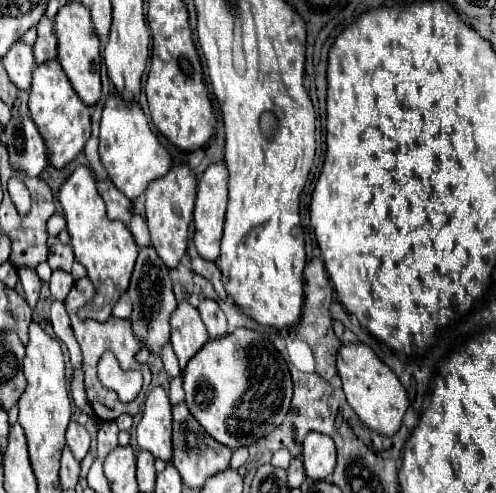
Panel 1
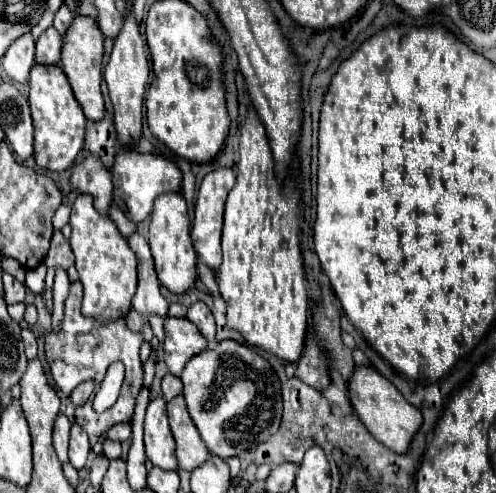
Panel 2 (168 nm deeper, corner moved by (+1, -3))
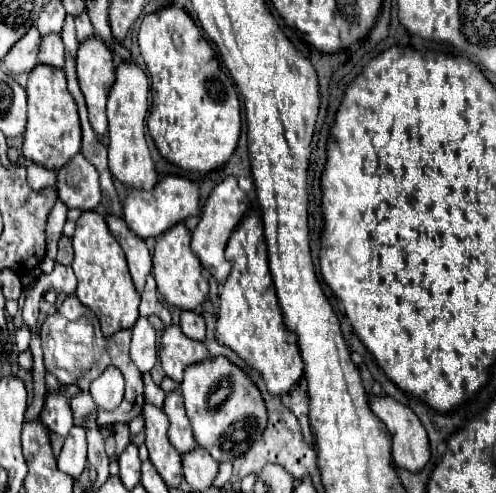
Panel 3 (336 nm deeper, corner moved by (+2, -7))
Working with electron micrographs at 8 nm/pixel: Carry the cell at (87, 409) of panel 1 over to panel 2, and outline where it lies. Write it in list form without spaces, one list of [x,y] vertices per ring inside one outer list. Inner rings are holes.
[[[56,268],[56,278],[54,278],[54,310],[52,310],[52,328],[60,326],[62,320],[62,308],[64,308],[64,298],[68,296],[68,286],[70,280],[66,276],[66,270]]]

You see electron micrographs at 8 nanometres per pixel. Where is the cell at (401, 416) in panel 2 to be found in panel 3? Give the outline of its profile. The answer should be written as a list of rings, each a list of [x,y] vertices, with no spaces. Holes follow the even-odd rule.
[[[385,394],[383,396],[369,396],[369,406],[371,406],[371,412],[387,426],[387,432],[393,442],[391,448],[393,448],[395,466],[407,468],[409,472],[419,472],[429,460],[429,442],[427,442],[427,432],[425,432],[421,420],[417,418],[417,414],[409,406],[397,402],[391,396],[385,396]]]

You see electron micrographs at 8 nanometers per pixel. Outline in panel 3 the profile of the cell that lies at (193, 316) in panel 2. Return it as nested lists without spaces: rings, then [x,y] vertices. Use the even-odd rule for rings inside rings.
[[[183,310],[181,314],[181,330],[193,338],[193,340],[205,340],[205,332],[207,332],[207,326],[205,326],[205,320],[199,312],[195,310]]]

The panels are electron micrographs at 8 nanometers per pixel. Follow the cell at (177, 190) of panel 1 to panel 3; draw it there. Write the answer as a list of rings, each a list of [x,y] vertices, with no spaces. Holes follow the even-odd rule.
[[[175,224],[175,228],[169,228],[167,232],[163,232],[163,236],[157,236],[153,252],[153,276],[157,280],[157,290],[161,292],[167,304],[183,310],[195,310],[197,306],[201,306],[209,292],[207,280],[201,276],[201,262],[191,252],[189,240],[191,236],[185,224]]]

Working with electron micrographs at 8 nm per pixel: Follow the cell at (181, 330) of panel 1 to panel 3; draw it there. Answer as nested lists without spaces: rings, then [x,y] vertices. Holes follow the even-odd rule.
[[[169,326],[161,336],[159,358],[165,374],[175,382],[183,380],[183,370],[209,356],[203,342],[195,342],[183,334],[179,326]]]

